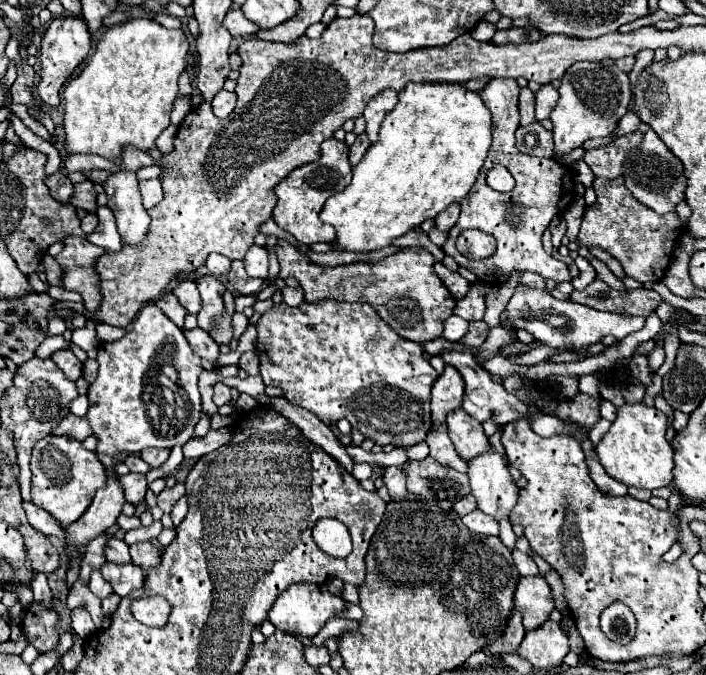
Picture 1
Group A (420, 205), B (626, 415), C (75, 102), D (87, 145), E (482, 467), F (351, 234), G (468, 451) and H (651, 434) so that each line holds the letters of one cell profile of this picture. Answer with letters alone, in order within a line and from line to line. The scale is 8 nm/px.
A F
B H
C D
E
G

